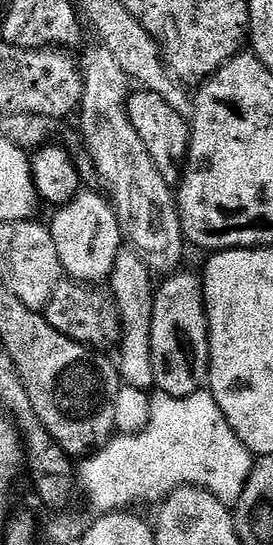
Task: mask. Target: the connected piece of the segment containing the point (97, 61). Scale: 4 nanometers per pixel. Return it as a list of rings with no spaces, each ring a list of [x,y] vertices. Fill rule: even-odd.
[[[93,43],[84,55],[80,57],[81,75],[84,79],[83,97],[80,99],[78,116],[80,129],[86,145],[86,153],[91,157],[96,167],[97,176],[104,181],[110,191],[110,202],[116,210],[121,238],[127,246],[134,250],[147,268],[156,275],[169,275],[181,268],[186,240],[181,231],[180,213],[171,184],[162,179],[161,173],[146,150],[146,145],[138,137],[131,125],[127,99],[130,94],[130,80],[118,61],[111,56],[110,51],[99,43]]]

